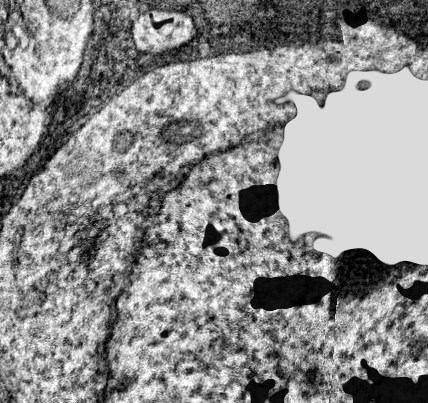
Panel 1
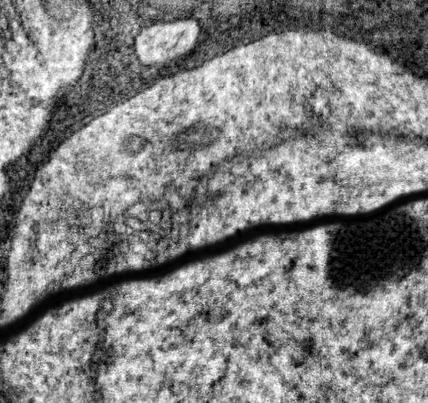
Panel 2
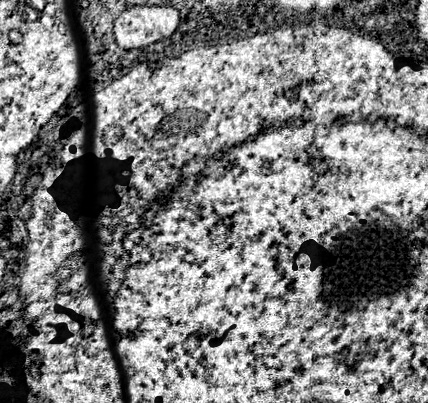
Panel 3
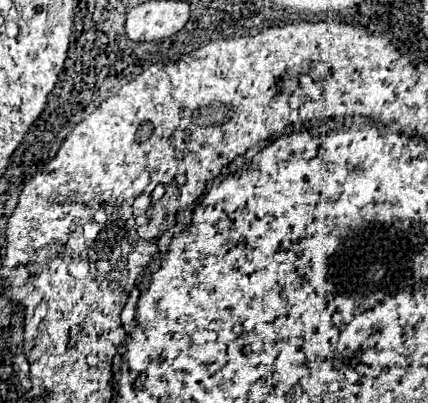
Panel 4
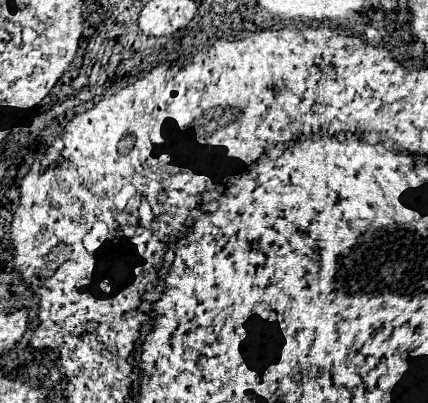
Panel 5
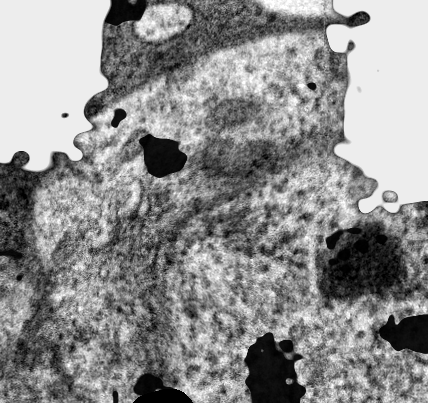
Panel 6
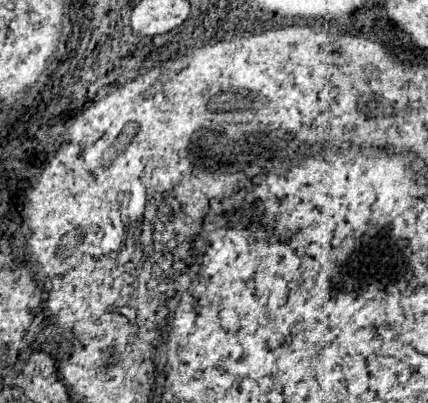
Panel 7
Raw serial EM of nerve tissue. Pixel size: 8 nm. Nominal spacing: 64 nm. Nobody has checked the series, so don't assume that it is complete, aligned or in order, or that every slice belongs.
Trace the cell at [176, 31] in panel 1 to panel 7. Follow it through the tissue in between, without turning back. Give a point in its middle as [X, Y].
[156, 15]

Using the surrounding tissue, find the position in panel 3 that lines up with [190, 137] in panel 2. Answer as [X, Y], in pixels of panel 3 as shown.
[166, 126]

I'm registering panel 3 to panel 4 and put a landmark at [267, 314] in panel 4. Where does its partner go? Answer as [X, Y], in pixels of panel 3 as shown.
[254, 318]

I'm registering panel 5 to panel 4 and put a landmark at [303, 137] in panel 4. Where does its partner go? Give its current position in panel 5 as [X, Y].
[304, 138]

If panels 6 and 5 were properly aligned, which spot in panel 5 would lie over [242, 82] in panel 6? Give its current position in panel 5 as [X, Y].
[241, 80]

